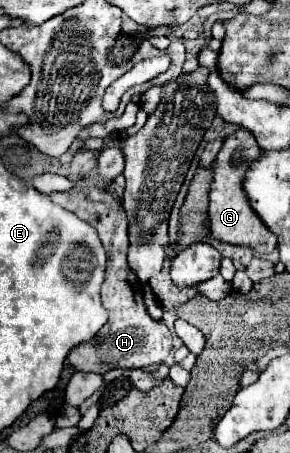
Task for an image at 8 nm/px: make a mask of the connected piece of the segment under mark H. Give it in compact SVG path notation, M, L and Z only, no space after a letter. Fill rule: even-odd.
M103 149L97 157L95 169L86 174L84 180L77 181L67 193L49 195L53 203L77 213L81 219L93 225L99 231L99 237L107 251L107 271L105 283L101 287L101 299L105 309L109 311L109 321L95 339L81 343L67 357L77 371L89 371L99 375L105 375L111 369L143 369L155 363L163 363L173 349L173 339L167 325L163 321L153 321L145 309L141 283L127 265L127 215L121 202L106 190L107 183L123 171L123 165L125 159L119 149ZM80 183L84 184L80 187Z

